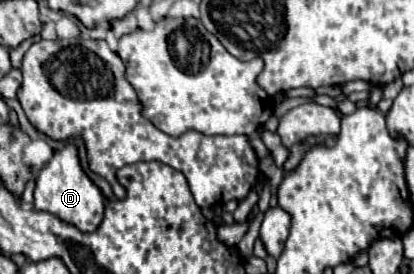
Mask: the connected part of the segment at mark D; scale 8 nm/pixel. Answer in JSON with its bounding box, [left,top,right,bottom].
[34,144,104,232]

